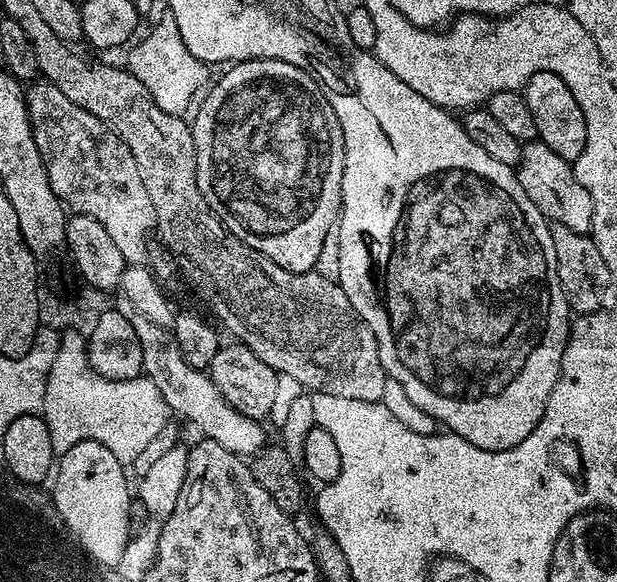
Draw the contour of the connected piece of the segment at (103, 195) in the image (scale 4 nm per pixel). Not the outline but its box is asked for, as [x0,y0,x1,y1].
[25,81,156,264]

